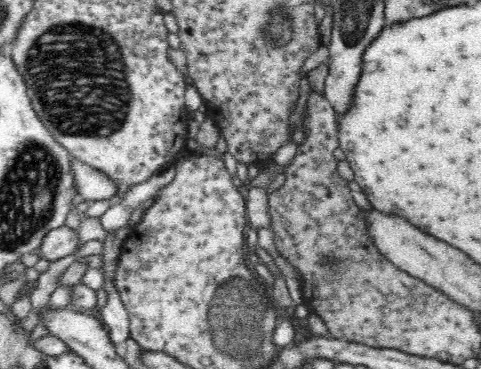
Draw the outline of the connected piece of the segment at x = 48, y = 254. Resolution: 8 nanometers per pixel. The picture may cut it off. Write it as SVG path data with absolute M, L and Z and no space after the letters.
M75 222L65 224L61 228L47 234L41 250L38 251L42 258L56 261L79 250L80 237Z

